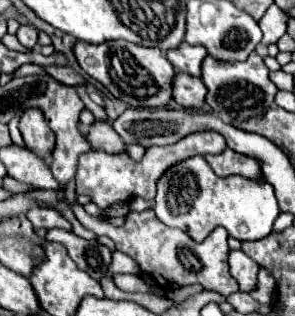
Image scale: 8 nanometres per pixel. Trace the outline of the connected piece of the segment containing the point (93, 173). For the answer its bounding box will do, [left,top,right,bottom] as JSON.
[76,131,226,209]

